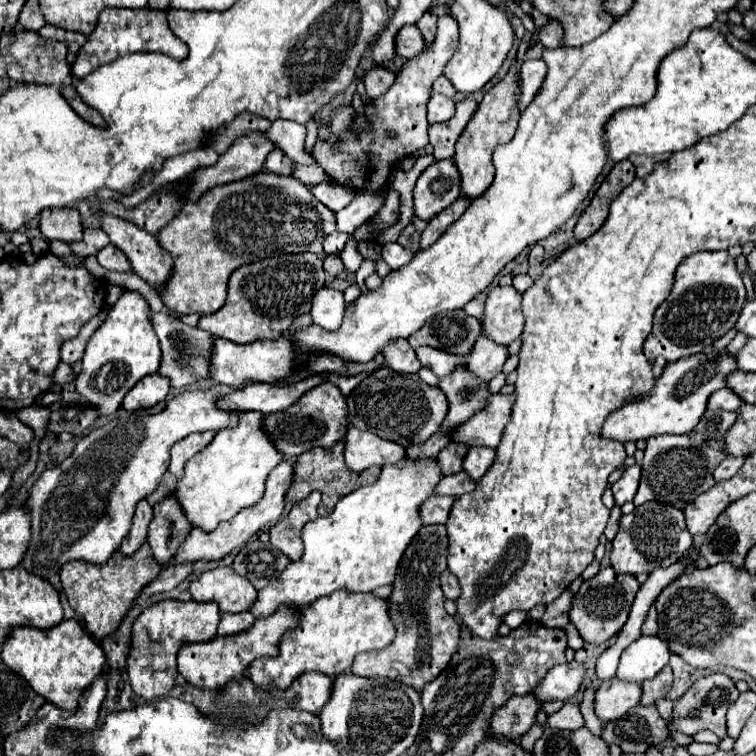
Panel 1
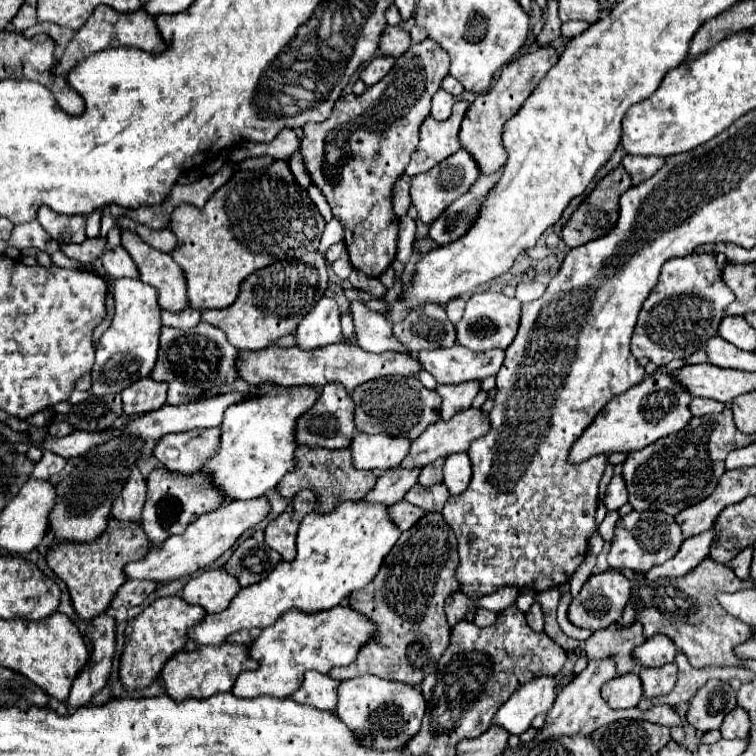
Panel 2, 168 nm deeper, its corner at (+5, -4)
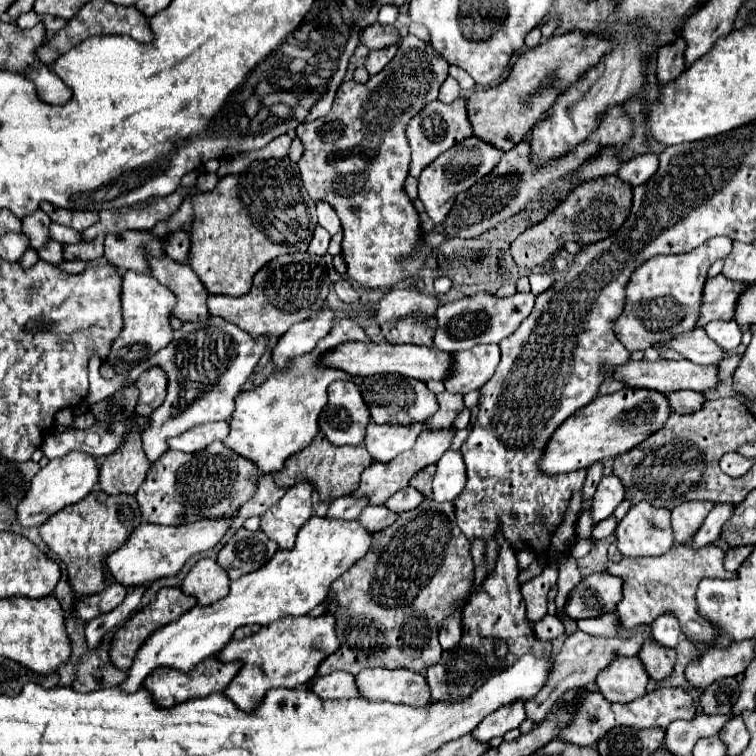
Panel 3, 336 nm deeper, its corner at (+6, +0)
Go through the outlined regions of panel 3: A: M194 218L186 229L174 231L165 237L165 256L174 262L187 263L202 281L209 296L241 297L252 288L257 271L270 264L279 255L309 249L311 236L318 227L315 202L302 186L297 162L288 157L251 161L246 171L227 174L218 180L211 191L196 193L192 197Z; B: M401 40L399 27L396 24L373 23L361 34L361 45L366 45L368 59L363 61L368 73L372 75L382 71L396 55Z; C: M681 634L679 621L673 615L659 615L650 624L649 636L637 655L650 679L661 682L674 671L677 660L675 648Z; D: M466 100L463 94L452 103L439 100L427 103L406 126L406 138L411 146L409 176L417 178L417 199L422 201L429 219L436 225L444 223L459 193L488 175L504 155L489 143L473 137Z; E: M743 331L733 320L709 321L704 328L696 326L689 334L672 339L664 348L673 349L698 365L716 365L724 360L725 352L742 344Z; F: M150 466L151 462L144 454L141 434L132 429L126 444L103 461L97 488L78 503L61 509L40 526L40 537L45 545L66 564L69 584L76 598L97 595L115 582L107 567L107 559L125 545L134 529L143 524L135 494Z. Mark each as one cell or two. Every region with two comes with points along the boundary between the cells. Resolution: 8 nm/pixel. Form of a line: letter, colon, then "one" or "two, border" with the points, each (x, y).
A: two, border (187, 230), (189, 238), (189, 248), (186, 252), (187, 262)
B: two, border (398, 44), (391, 44), (383, 48), (369, 49), (367, 51)
C: two, border (648, 637), (659, 646), (674, 649)
D: two, border (472, 136), (464, 138), (456, 145), (442, 152), (417, 178)
E: two, border (704, 328), (714, 340), (725, 351)
F: two, border (96, 488), (111, 495), (126, 493), (134, 496)

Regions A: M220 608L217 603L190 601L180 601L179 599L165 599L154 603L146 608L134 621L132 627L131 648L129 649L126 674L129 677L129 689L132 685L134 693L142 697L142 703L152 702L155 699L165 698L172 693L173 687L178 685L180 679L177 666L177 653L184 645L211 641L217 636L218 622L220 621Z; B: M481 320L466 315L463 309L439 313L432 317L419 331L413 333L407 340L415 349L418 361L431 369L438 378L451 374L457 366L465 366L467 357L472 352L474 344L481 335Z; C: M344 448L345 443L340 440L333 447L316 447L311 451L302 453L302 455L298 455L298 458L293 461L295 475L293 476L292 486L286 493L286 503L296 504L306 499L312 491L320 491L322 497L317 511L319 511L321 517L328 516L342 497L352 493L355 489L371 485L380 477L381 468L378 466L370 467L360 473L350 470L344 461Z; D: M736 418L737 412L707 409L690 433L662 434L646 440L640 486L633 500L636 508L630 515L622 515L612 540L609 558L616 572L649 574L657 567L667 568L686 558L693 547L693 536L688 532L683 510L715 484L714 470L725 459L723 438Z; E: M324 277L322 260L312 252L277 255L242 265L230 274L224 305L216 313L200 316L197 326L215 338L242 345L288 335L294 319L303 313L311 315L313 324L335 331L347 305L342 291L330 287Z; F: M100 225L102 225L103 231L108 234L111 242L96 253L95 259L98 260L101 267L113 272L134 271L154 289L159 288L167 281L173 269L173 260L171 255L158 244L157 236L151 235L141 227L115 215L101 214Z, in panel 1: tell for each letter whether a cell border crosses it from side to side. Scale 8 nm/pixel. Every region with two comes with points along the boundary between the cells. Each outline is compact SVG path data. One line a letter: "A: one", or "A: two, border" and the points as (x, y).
A: one
B: two, border (415, 350), (419, 346), (428, 345), (466, 357)
C: one
D: two, border (636, 506), (647, 500), (655, 500), (665, 502), (682, 510)
E: two, border (327, 284), (313, 295), (309, 312)
F: two, border (111, 244), (127, 258), (131, 269)

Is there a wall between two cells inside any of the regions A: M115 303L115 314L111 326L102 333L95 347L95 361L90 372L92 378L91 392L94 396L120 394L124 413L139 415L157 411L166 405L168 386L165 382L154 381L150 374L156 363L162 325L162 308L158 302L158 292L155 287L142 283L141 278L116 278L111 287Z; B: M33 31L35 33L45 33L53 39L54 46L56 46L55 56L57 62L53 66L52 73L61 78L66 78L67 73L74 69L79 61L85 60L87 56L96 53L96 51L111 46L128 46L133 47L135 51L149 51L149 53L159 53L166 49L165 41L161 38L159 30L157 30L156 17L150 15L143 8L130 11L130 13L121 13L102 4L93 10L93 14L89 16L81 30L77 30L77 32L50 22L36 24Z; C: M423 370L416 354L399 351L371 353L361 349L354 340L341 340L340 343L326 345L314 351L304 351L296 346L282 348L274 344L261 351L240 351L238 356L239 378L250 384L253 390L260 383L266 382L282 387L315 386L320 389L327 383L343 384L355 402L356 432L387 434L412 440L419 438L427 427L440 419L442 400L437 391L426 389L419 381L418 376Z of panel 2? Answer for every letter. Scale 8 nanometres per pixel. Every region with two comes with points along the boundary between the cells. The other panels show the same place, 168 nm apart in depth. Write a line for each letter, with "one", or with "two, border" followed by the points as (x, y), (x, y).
A: two, border (149, 376), (131, 383), (120, 394)
B: two, border (75, 31), (66, 46), (57, 61)
C: two, border (417, 378), (400, 375), (379, 376), (358, 384), (349, 393)

